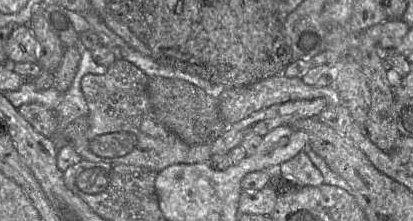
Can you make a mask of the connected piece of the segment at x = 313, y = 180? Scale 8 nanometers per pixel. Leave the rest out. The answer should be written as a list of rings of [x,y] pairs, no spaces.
[[[302,151],[282,163],[277,171],[296,186],[319,186],[324,184],[323,175]]]

